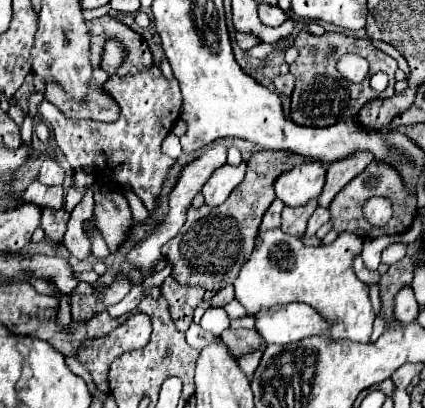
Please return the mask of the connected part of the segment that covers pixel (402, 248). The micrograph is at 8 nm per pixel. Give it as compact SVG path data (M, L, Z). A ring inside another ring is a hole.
M394 243L388 246L381 255L382 263L391 265L401 260L407 252L407 245L403 243Z

